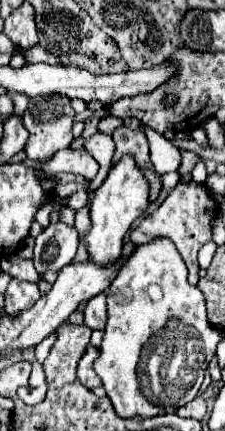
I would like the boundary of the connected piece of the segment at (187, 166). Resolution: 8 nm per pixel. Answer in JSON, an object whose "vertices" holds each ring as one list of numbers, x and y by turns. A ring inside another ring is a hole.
{"vertices":[[181,150,181,166,179,166,179,176,183,178,185,174,191,174,193,172,193,166,199,162,201,158,191,152,191,150]]}

